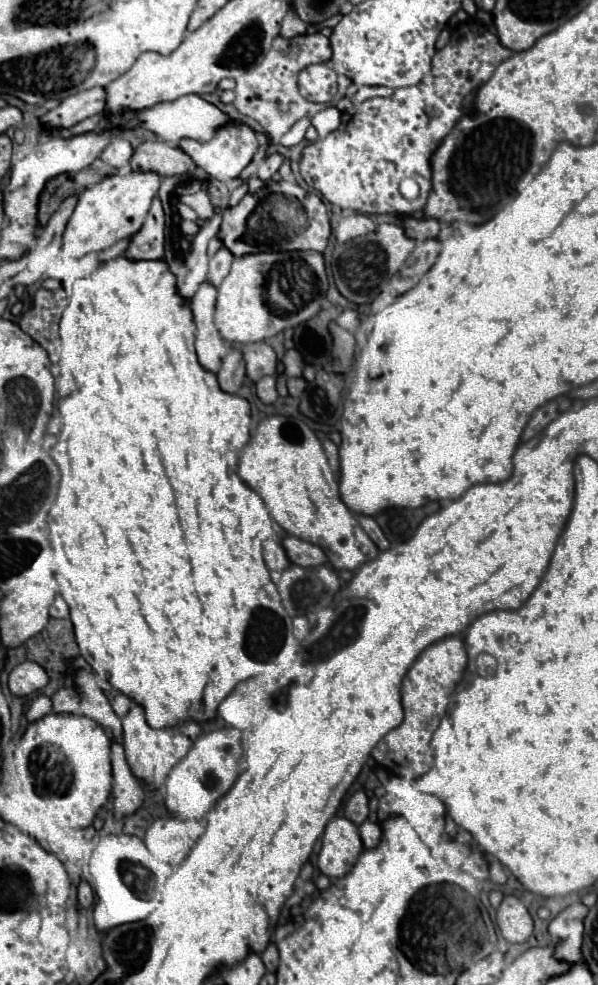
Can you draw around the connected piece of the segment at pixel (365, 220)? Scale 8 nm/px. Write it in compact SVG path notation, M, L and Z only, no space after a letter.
M352 214L352 216L346 216L346 218L338 224L336 240L338 240L338 244L342 244L342 242L346 242L346 240L350 240L350 238L370 234L374 228L376 228L376 224L374 224L366 214Z

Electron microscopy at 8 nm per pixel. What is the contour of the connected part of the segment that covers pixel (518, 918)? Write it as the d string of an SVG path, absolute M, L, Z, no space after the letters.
M508 894L496 910L496 922L508 942L526 942L532 934L532 918L520 898Z

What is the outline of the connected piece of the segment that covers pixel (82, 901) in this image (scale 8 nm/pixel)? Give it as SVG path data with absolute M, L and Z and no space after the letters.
M82 880L80 886L78 886L78 904L82 908L90 908L94 904L94 892L92 892L92 886L86 880Z

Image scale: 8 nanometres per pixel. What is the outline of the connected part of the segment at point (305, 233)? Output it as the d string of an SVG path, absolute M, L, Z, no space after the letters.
M286 182L286 188L288 188L286 194L272 192L266 188L260 192L250 192L236 206L226 208L216 238L236 258L242 258L246 254L288 250L324 252L328 238L332 234L324 202L320 200L320 196L306 192L298 184Z

